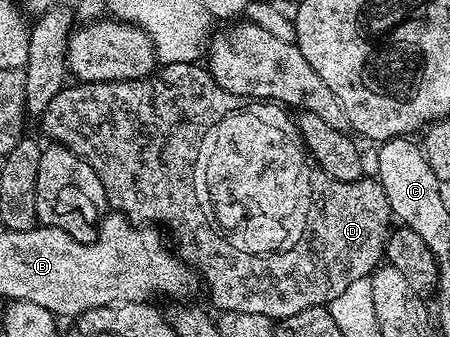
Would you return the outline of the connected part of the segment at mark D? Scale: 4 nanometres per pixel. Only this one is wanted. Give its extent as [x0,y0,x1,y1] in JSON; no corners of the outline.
[38,62,390,320]

